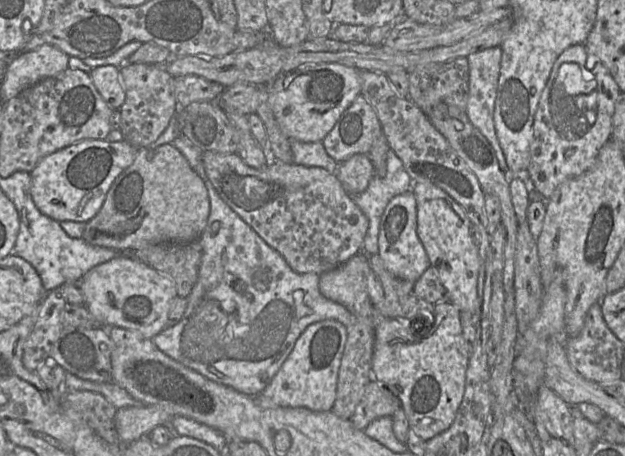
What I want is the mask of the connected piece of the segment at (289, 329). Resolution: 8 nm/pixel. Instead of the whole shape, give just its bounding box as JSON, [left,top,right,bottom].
[152,135,356,396]

